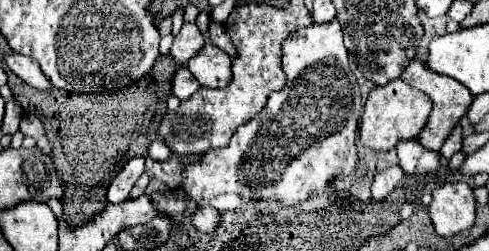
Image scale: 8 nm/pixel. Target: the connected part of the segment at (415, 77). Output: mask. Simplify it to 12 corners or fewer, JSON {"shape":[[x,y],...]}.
{"shape":[[419,58],[401,80],[431,98],[433,110],[417,136],[439,150],[473,96],[455,78]]}

